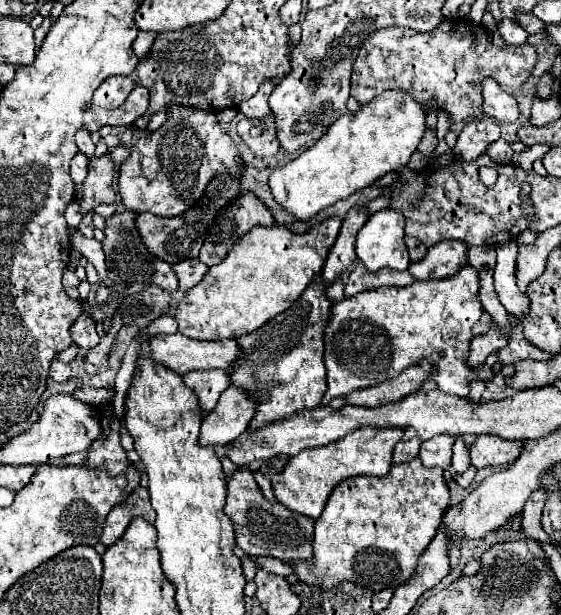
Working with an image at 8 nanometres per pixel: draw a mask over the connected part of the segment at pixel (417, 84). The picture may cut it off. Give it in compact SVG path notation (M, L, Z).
M446 18L446 22L442 22L442 26L436 26L430 32L414 32L410 28L382 28L378 32L374 32L362 46L362 50L358 52L358 58L354 60L354 68L352 68L352 96L364 106L366 102L370 102L374 96L386 92L386 90L402 90L408 92L416 102L422 104L424 110L428 110L428 106L434 100L434 108L436 110L444 110L450 116L452 122L451 130L462 129L464 126L462 120L470 118L480 118L484 114L482 110L482 80L484 78L494 78L500 86L516 90L520 88L528 76L532 74L534 62L538 60L536 50L534 48L526 48L522 46L506 46L506 48L498 48L488 30L482 24L474 24L472 20L464 20L464 18Z

